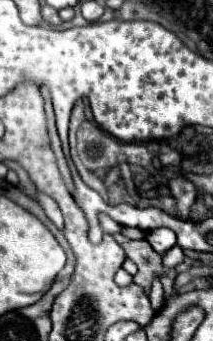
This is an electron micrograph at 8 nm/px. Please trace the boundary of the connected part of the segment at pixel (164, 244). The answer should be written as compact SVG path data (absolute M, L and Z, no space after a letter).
M156 228L152 232L146 232L146 240L159 254L165 253L176 244L176 236L168 228Z

